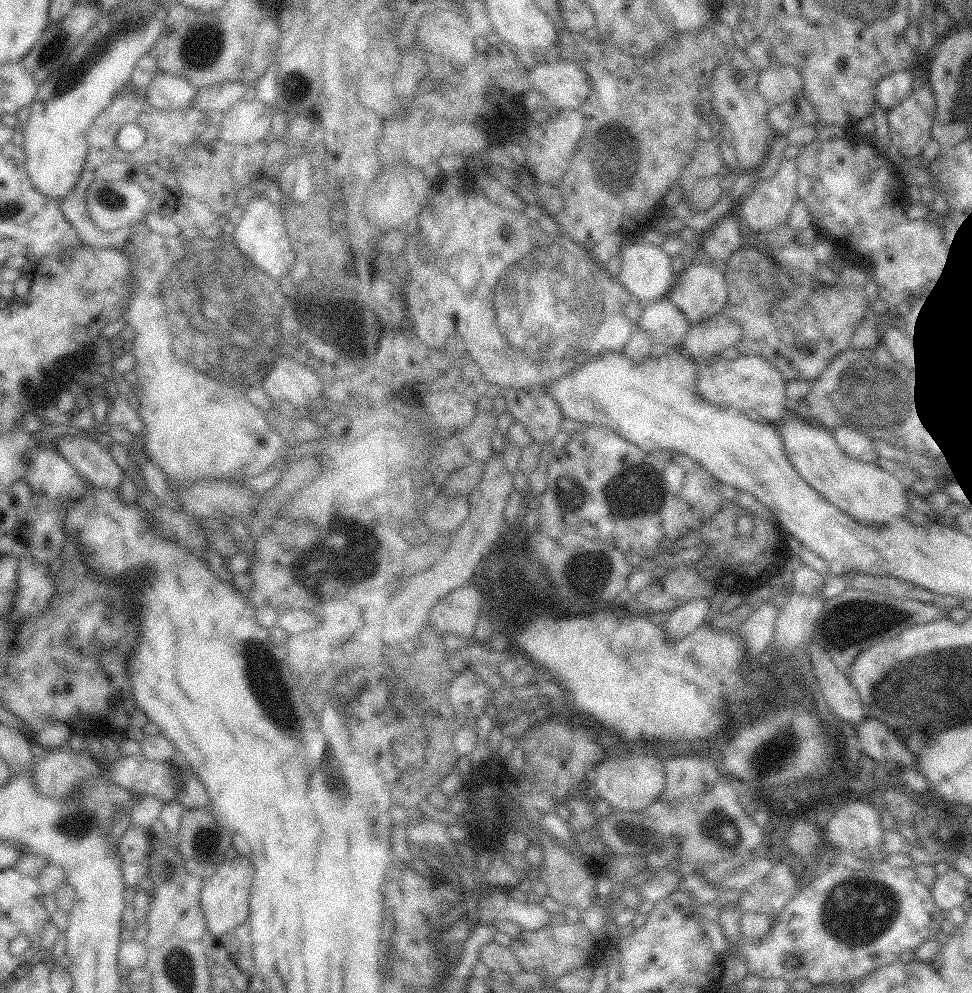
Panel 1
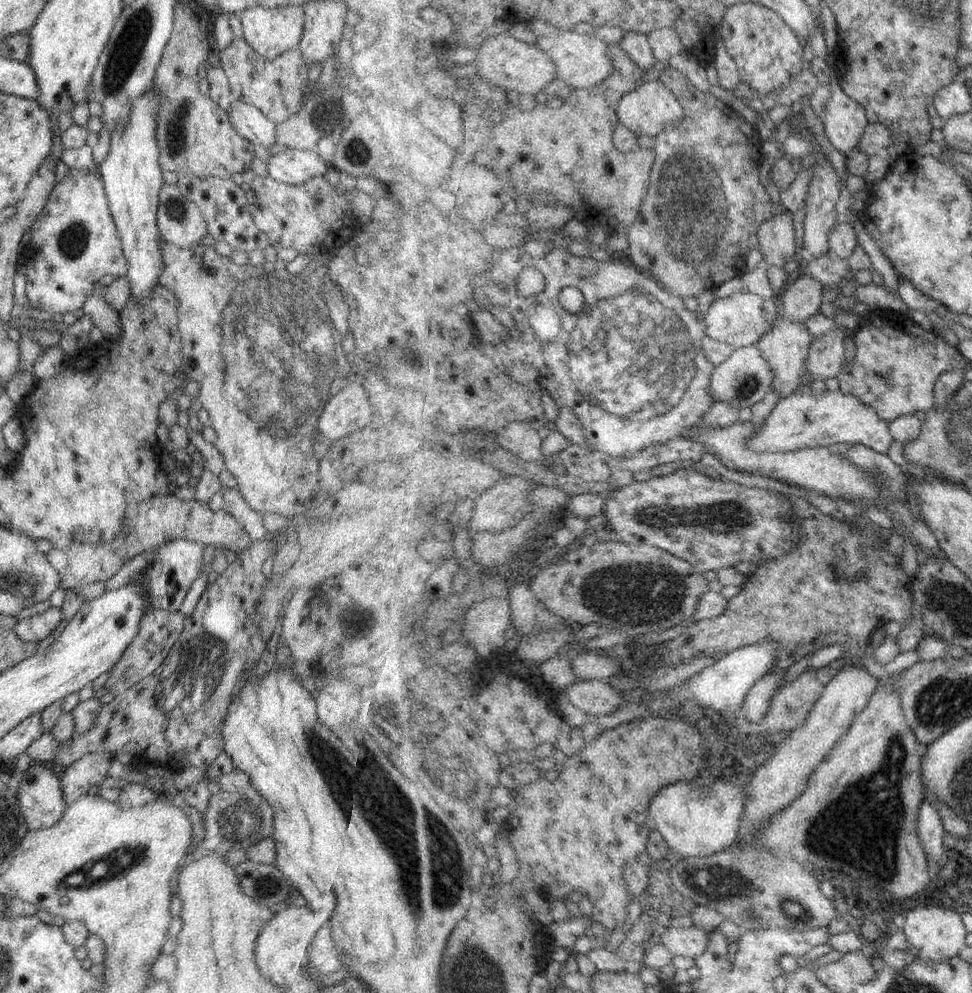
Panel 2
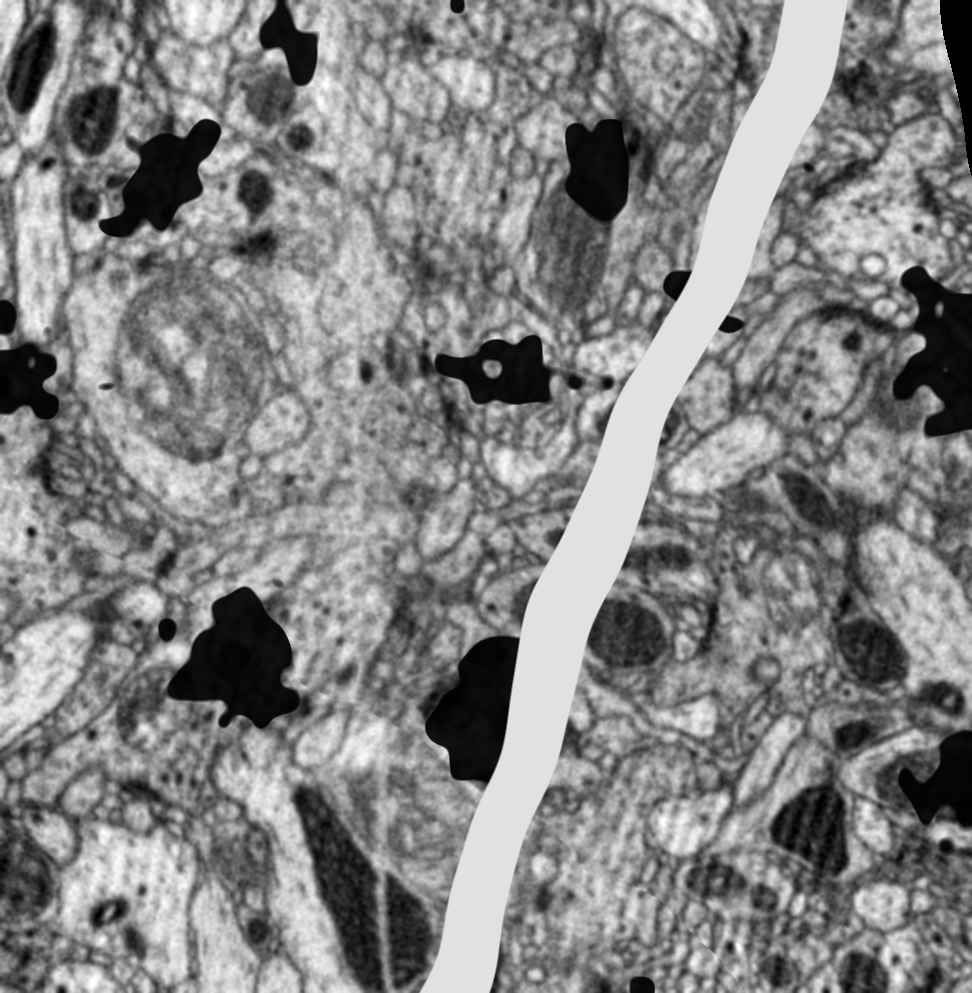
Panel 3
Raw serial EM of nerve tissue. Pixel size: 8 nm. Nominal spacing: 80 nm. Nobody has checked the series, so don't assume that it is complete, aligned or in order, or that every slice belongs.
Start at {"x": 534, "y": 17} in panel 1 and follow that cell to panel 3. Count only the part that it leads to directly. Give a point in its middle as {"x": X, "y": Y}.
{"x": 473, "y": 87}

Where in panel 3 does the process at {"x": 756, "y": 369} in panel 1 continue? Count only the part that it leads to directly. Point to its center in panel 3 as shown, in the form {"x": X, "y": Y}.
{"x": 725, "y": 458}

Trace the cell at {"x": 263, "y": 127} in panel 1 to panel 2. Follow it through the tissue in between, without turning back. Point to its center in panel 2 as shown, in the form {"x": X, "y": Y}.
{"x": 292, "y": 167}

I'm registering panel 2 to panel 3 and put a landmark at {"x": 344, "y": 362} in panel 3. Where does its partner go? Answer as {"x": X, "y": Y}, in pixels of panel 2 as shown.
{"x": 411, "y": 361}

